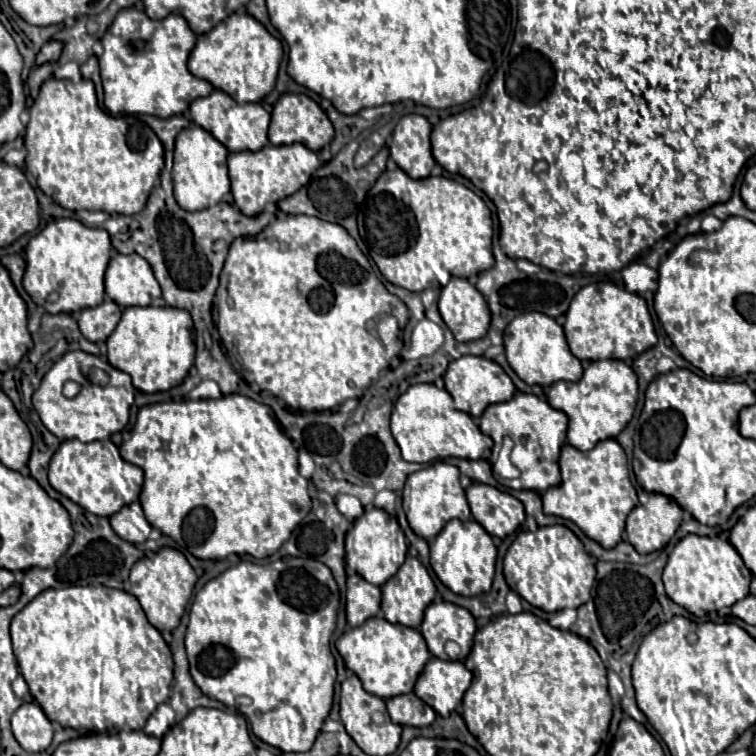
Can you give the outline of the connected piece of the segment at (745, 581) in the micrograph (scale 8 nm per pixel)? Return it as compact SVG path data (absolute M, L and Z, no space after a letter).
M687 534L683 540L679 540L663 570L667 596L697 618L721 608L729 608L749 596L751 578L753 574L745 568L739 552L727 540L697 534Z

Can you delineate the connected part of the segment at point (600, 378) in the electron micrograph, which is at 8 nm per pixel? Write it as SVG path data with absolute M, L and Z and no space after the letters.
M623 360L591 362L579 382L555 382L547 392L547 402L569 416L569 444L579 450L591 450L597 442L615 438L633 418L637 374Z

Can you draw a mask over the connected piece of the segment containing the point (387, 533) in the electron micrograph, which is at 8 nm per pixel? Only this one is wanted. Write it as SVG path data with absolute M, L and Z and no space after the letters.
M367 506L363 516L359 516L345 534L345 550L347 550L345 560L357 574L361 574L367 582L375 586L383 586L405 561L408 545L395 516L381 508Z

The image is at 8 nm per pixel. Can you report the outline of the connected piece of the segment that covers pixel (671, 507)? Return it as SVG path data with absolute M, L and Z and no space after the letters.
M647 493L648 499L643 502L645 504L640 502L639 506L635 506L631 510L631 514L627 516L627 540L639 554L649 554L649 552L661 550L671 540L675 530L679 528L681 516L683 516L683 510L679 508L679 504L673 498L667 498L663 494Z

